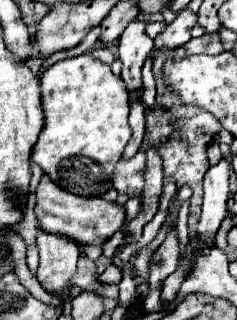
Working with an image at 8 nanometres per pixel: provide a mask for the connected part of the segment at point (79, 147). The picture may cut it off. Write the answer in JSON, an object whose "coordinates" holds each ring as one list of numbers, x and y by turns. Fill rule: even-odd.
{"coordinates":[[89,53,63,59,49,67,41,77,41,93,43,93,43,111,45,111,45,127,39,135,39,141,33,149,31,161,41,165,41,169,55,181,61,189,75,195,99,197,107,189,111,189,111,177,115,163,121,159,121,153,131,137,131,129,127,123,129,117,129,93,121,77,111,73,111,67,91,57]]}

